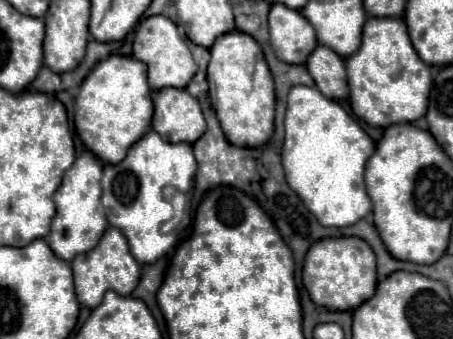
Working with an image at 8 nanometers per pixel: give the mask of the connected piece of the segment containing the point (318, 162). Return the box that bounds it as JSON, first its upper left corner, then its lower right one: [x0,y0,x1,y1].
[282,86,376,226]

